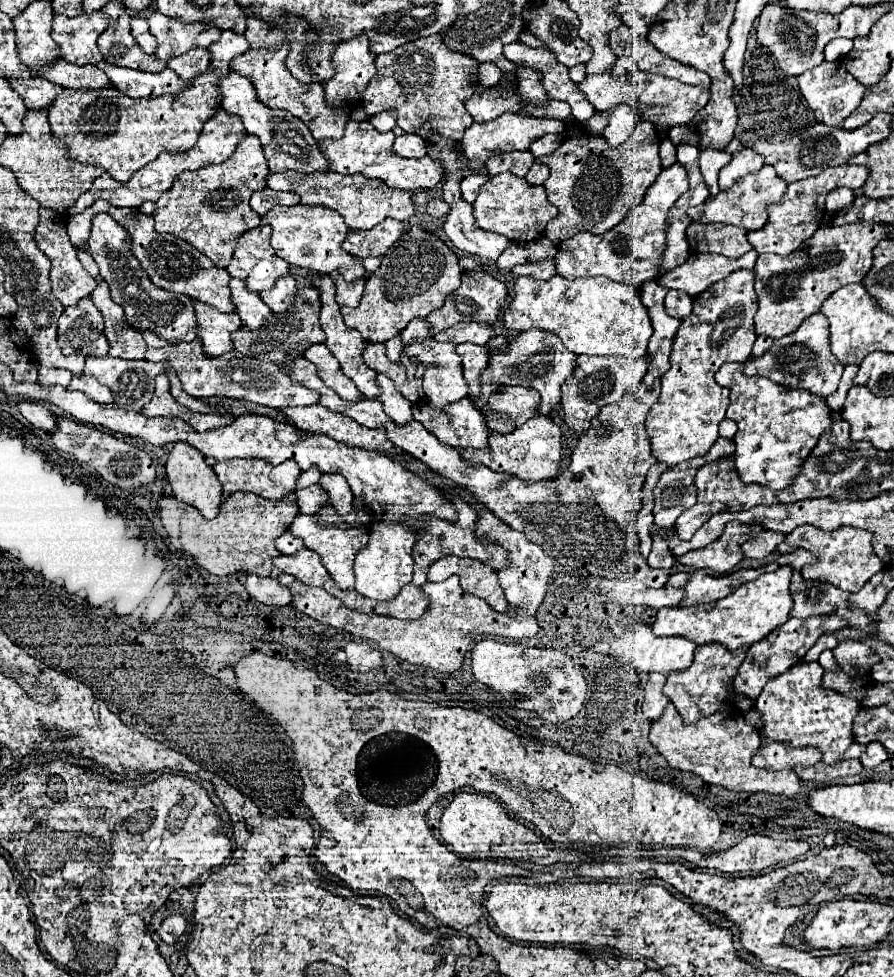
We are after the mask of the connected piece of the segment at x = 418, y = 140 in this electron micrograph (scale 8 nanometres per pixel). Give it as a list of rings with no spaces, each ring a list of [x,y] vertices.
[[[400,135],[396,137],[394,141],[394,151],[400,155],[400,157],[424,157],[426,155],[426,143],[420,135]]]

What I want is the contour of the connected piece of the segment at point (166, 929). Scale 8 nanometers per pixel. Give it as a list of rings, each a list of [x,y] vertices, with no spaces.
[[[168,915],[160,929],[158,929],[158,935],[164,943],[174,943],[182,933],[186,931],[186,919],[182,915]]]

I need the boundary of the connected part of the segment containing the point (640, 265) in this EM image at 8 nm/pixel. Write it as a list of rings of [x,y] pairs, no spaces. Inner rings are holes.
[[[680,163],[672,165],[670,169],[662,169],[658,179],[646,191],[644,201],[638,207],[630,209],[626,219],[618,223],[614,229],[610,229],[604,235],[578,233],[574,235],[574,239],[562,241],[558,245],[558,255],[556,255],[558,275],[566,279],[602,275],[616,283],[630,285],[634,289],[640,289],[644,283],[656,279],[666,249],[666,213],[676,203],[676,199],[682,193],[686,193],[686,189],[688,189],[688,177],[686,169]]]

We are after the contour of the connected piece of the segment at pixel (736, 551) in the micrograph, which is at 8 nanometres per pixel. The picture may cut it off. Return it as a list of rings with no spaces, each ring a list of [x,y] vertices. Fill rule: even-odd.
[[[730,521],[716,541],[712,541],[704,549],[684,553],[678,561],[694,569],[712,569],[720,575],[726,575],[744,559],[742,543],[746,543],[748,539],[748,525],[740,521]]]

